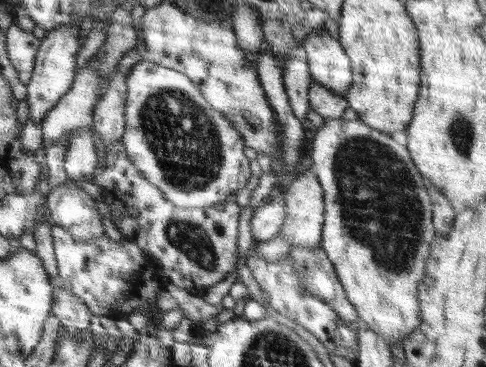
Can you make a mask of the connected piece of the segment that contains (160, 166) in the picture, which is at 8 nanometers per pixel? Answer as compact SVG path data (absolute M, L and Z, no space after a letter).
M148 57L134 66L126 77L125 129L121 136L128 160L180 208L204 208L225 201L230 194L244 188L250 178L251 166L244 155L245 140L238 129L217 110L214 110L182 72L151 62Z

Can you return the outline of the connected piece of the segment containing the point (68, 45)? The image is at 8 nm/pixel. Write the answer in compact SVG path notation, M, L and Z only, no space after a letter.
M71 20L55 30L50 31L41 40L35 56L31 80L25 85L27 88L26 100L30 111L28 118L42 122L49 110L70 90L76 74L76 56L80 51L78 45L78 21Z

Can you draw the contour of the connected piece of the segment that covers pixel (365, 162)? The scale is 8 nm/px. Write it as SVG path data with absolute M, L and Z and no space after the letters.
M342 117L326 118L324 126L320 127L320 129L311 129L310 135L309 140L310 147L312 148L313 162L310 169L319 180L320 186L324 191L325 211L323 214L321 247L325 250L330 263L335 268L338 281L340 281L344 288L344 293L346 293L346 299L356 309L362 325L376 333L383 340L383 344L388 344L389 346L390 343L398 343L400 345L404 337L408 337L408 335L414 333L422 325L420 306L418 306L418 285L424 280L424 263L426 263L427 256L429 256L430 245L434 237L433 206L430 195L426 190L423 176L418 172L417 166L413 163L407 147L394 141L391 135L374 130L359 119L348 121Z

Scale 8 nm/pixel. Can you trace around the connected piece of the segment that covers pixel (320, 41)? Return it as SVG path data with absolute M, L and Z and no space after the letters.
M323 29L309 34L302 47L306 51L313 82L317 82L320 86L331 90L334 94L345 97L353 81L351 60L342 48L342 45L337 41L337 38L330 33L330 29Z

